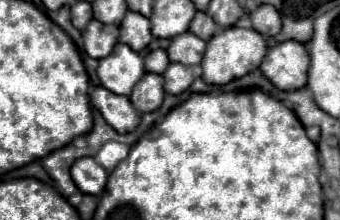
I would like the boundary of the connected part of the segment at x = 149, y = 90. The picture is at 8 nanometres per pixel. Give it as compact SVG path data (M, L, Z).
M145 73L143 79L135 85L129 99L139 113L151 113L161 107L163 97L163 77L157 73Z

